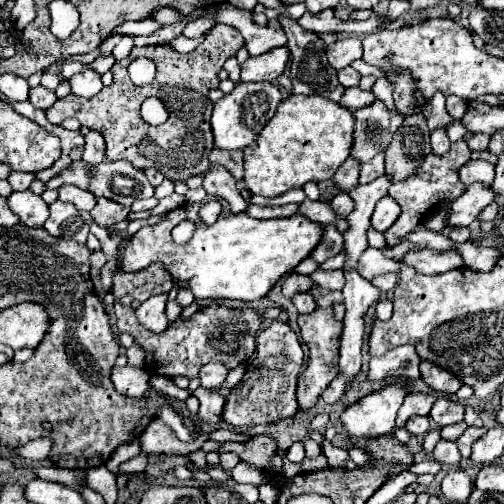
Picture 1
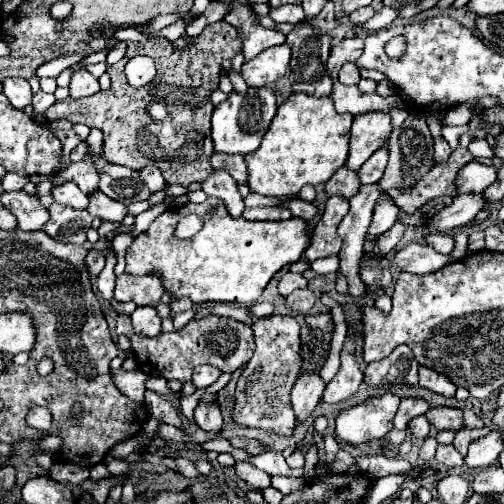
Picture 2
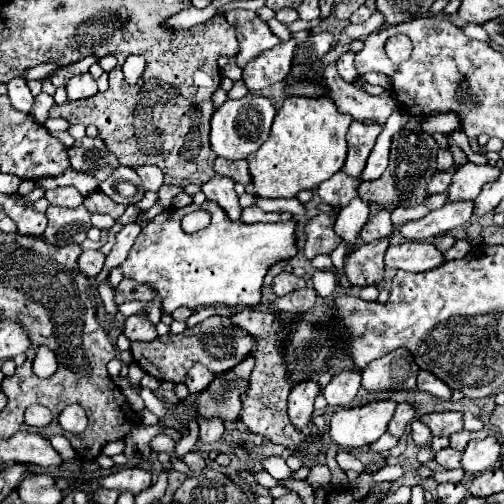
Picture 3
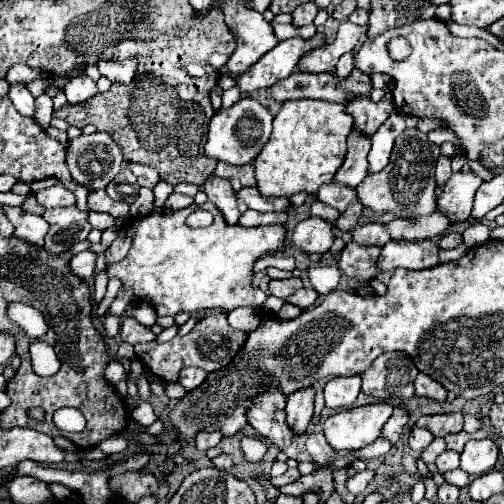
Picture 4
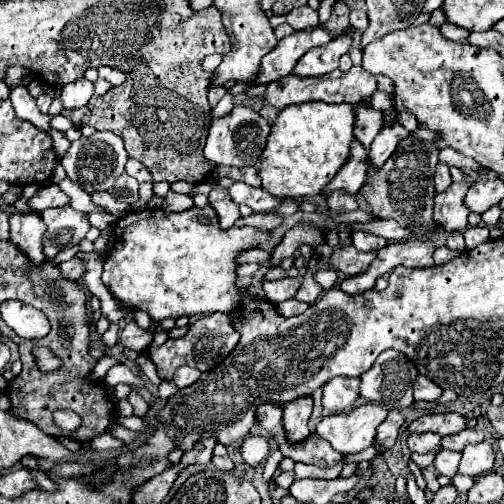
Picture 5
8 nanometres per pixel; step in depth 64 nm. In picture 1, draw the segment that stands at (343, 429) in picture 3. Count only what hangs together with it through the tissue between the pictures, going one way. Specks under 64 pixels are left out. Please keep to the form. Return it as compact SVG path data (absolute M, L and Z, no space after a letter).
M386 384L384 388L380 388L378 392L372 392L372 394L366 394L364 398L360 398L358 402L354 402L352 406L348 406L340 420L344 424L344 428L348 430L348 434L352 438L376 438L376 436L384 436L384 434L390 434L394 430L394 420L396 420L396 414L398 414L398 408L402 406L404 398L410 394L408 386L404 384Z

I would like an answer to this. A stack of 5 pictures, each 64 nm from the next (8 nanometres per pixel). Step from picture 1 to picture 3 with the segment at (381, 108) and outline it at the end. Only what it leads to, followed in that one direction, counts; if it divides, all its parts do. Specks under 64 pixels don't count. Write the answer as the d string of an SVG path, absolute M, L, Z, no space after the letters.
M352 122L350 130L348 130L348 158L344 162L342 172L350 174L350 176L360 176L360 172L366 166L366 158L372 152L376 138L380 136L380 132L384 130L382 124L376 122Z

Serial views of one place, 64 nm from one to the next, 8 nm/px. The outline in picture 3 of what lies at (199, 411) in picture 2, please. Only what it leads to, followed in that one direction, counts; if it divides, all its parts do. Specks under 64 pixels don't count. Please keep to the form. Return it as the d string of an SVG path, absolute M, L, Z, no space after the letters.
M196 414L196 422L200 426L200 440L202 442L214 442L218 436L224 432L224 424L220 418L204 418L200 414Z

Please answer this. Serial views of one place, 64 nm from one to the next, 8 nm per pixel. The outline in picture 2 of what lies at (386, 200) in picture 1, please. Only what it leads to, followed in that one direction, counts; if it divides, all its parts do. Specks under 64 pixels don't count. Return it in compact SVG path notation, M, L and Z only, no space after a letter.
M380 200L374 208L374 216L372 216L372 224L370 224L368 234L370 236L382 236L398 220L398 212L400 212L400 208L396 208L394 202Z

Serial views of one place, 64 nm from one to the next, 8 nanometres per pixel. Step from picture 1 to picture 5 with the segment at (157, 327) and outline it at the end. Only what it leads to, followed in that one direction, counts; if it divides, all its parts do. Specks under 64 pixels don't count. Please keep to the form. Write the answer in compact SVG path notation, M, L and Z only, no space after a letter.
M130 320L130 322L122 328L122 332L120 332L120 342L122 342L122 346L126 346L126 348L132 348L132 350L136 350L136 352L142 352L142 350L146 350L146 348L150 346L150 342L152 342L152 332L140 328L134 320Z

